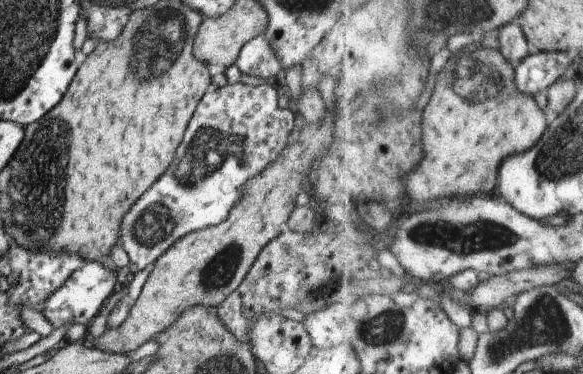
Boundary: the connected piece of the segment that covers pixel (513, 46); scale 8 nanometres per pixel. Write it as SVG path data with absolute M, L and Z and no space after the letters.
M519 21L508 23L500 29L499 43L504 56L511 60L515 67L534 52Z

